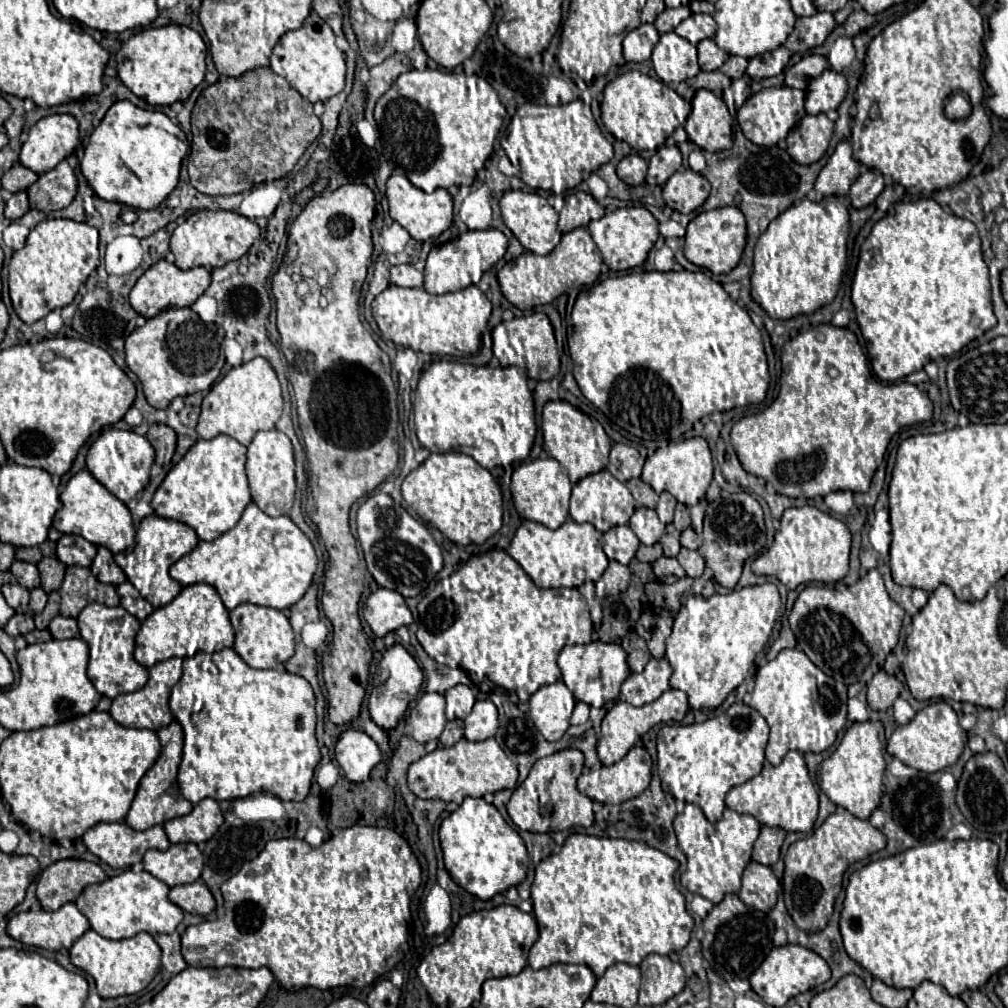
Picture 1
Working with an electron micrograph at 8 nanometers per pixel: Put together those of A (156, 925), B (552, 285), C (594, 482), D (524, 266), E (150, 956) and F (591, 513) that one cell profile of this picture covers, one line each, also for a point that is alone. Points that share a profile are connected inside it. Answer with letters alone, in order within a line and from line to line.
A
B D
C F
E

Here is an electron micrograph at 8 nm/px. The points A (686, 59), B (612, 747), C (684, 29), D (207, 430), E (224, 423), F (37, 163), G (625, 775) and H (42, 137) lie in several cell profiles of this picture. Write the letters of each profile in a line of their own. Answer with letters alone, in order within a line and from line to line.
A
B
C
D E
F H
G

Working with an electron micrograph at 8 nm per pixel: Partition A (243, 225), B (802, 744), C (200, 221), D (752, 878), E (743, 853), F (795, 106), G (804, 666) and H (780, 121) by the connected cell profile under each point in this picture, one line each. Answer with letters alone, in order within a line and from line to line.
A C
B G
D
E
F H

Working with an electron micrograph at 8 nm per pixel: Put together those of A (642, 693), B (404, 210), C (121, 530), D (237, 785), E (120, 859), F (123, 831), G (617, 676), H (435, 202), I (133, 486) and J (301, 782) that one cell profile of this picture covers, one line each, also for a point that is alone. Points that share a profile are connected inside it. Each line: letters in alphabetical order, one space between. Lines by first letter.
A
B H
C
D J
E F
G
I

